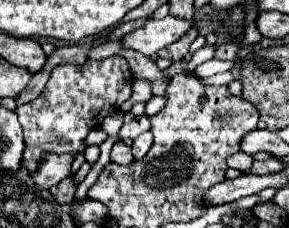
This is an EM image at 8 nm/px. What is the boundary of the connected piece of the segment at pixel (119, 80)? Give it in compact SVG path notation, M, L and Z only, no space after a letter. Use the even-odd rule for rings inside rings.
M111 56L105 60L87 60L83 66L61 64L55 66L43 94L23 106L17 106L17 116L25 134L23 166L35 168L39 152L67 152L77 154L85 150L85 136L91 128L99 126L101 120L121 108L131 96L133 74L129 72L123 56Z

